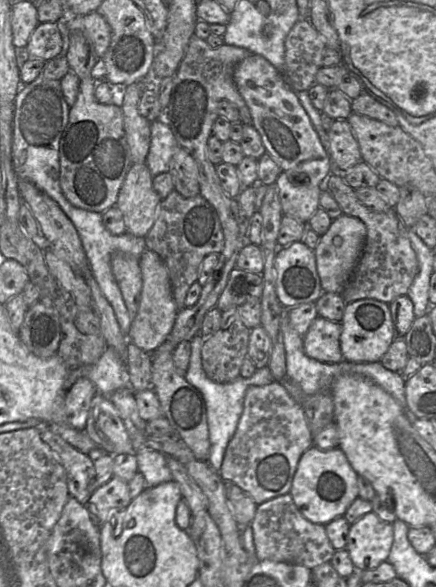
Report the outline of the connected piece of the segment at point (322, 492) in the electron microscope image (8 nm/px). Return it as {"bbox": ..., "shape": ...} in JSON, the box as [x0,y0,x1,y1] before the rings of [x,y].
{"bbox":[288,445,358,525],"shape":[[[312,445],[299,459],[288,494],[305,519],[314,524],[326,525],[342,517],[358,497],[357,474],[339,447],[321,450]]]}

